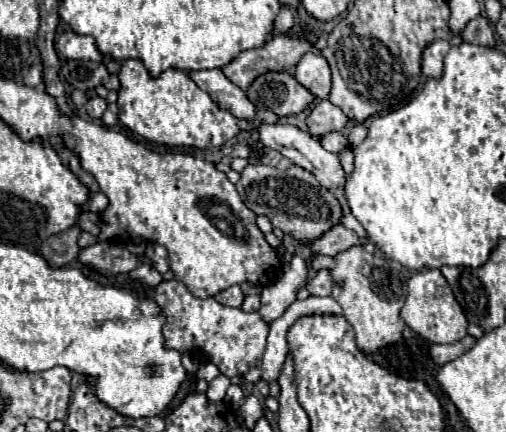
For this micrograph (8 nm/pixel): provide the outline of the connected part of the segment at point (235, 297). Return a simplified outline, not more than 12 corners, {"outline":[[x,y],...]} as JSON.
{"outline":[[238,285],[220,291],[214,299],[226,307],[242,307]]}

